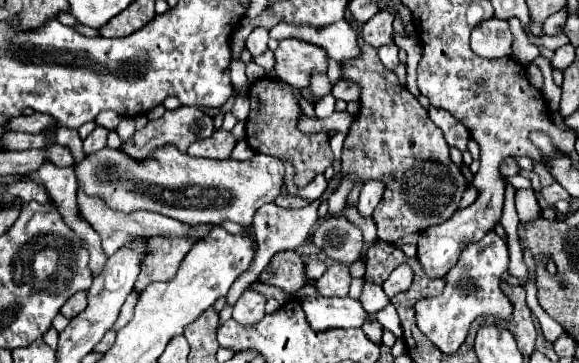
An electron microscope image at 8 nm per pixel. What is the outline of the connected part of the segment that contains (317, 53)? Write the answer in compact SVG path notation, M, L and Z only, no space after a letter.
M284 39L278 43L274 51L274 71L276 75L296 89L304 89L310 85L312 69L326 71L328 55L322 47L310 45L300 39Z

